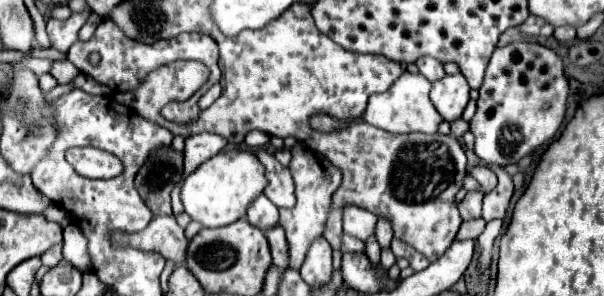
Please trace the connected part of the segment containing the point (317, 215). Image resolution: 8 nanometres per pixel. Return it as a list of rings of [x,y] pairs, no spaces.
[[[296,142],[290,152],[292,152],[292,160],[288,168],[296,184],[296,204],[294,208],[278,208],[278,212],[280,212],[280,226],[286,230],[286,240],[290,244],[290,268],[298,270],[304,262],[304,256],[312,240],[322,236],[324,220],[330,210],[330,198],[332,192],[342,182],[342,172],[340,168],[332,166],[330,160],[324,160],[324,156],[310,150],[304,142]]]

